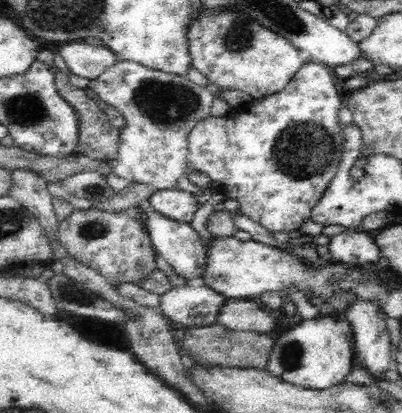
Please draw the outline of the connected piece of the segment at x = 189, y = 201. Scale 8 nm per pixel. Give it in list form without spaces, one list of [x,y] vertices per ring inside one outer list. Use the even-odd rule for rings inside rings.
[[[158,190],[148,201],[152,209],[170,218],[182,221],[184,224],[192,222],[194,214],[201,207],[196,195],[184,190]]]

